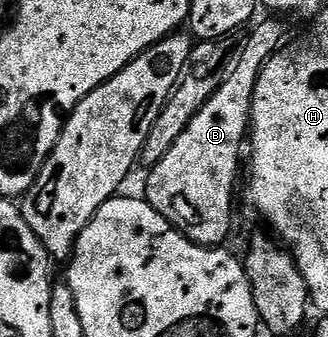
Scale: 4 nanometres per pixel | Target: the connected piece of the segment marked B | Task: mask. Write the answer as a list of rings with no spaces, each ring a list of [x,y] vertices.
[[[267,16],[264,22],[256,21],[250,27],[251,35],[243,42],[237,68],[233,68],[225,84],[221,84],[201,111],[193,116],[169,152],[148,171],[143,192],[145,200],[198,246],[222,247],[226,243],[223,241],[231,234],[231,209],[235,206],[239,153],[242,150],[244,153],[249,138],[253,92],[257,88],[261,68],[265,68],[267,61],[288,37],[286,28],[278,21],[282,22],[278,17]]]

